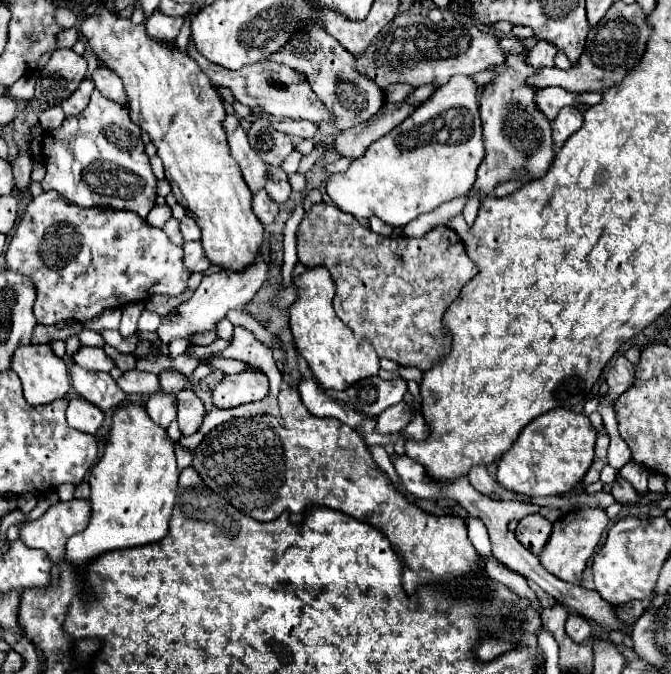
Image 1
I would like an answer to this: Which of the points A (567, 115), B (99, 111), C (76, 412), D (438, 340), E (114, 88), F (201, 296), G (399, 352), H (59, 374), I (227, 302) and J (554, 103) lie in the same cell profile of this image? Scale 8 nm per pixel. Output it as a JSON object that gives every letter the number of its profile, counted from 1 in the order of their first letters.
{"A":1,"B":2,"C":3,"D":4,"E":5,"F":6,"G":4,"H":7,"I":6,"J":8}

